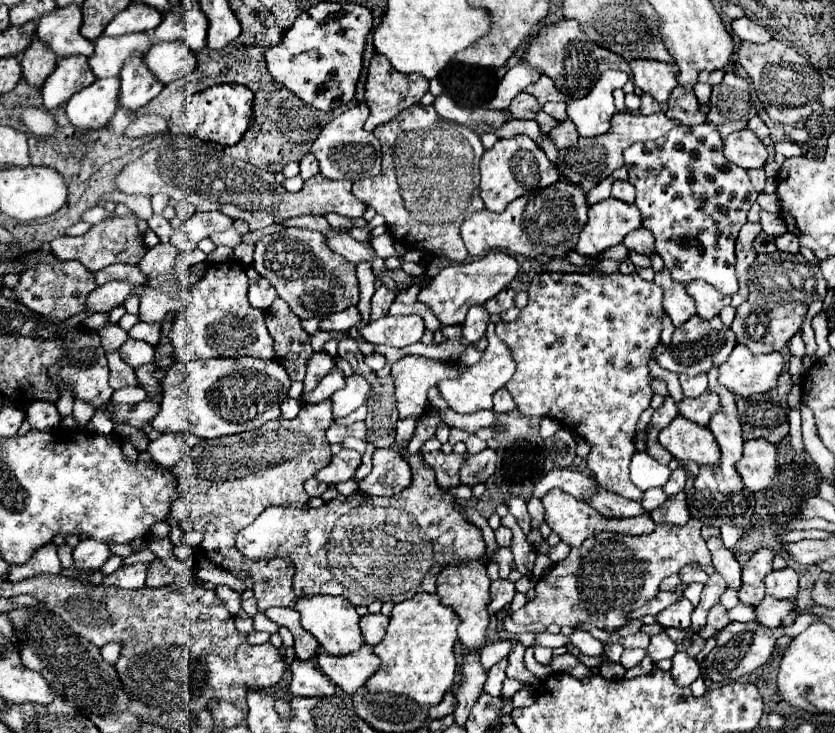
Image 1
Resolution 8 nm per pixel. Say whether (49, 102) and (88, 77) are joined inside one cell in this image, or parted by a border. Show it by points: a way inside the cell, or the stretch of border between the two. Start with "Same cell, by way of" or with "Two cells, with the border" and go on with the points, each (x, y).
Same cell, by way of (70, 90)

